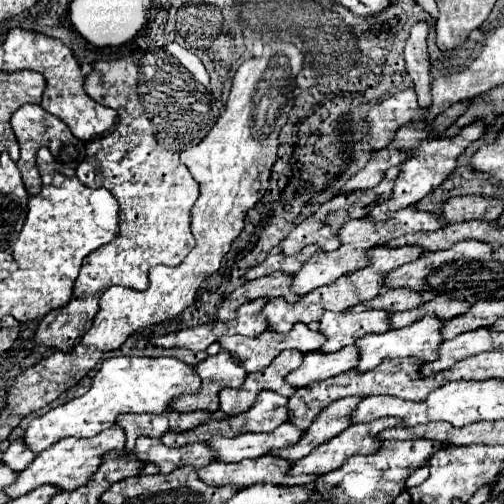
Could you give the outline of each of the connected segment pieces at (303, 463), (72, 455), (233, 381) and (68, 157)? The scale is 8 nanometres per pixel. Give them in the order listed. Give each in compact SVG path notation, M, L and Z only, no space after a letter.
M396 417L376 419L372 423L350 425L330 441L318 445L310 455L296 461L288 475L324 475L328 471L338 469L352 455L372 455L378 451L380 441L378 433L388 427L398 427L400 421Z
M112 425L110 429L106 429L104 433L100 433L100 437L90 437L90 439L66 437L64 441L50 445L46 451L36 455L36 459L28 465L28 469L20 471L16 481L12 485L8 485L8 489L4 493L10 499L16 499L20 495L30 493L32 489L36 489L40 485L56 485L60 491L74 491L74 489L78 489L90 481L90 477L94 475L94 471L102 463L102 455L108 451L114 451L114 449L122 451L124 441L126 441L124 431L118 425Z
M220 351L212 357L194 365L196 373L202 379L200 393L184 395L172 401L176 411L196 411L204 409L208 413L218 409L218 391L224 387L240 387L246 379L246 371L230 357L228 351Z
M34 103L22 105L12 115L10 125L12 125L14 133L16 133L18 143L20 143L20 159L18 159L16 165L20 169L20 175L24 179L24 185L26 185L30 195L40 193L40 173L36 169L36 151L40 147L48 147L50 153L54 155L54 159L58 159L60 163L64 163L64 165L68 165L72 169L76 169L80 165L80 161L84 161L84 143L72 135L72 131L68 129L68 125L64 121L60 121L54 115L50 115L40 105L34 105Z

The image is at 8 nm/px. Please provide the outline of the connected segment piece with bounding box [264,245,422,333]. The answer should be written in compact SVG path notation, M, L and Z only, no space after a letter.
M376 247L376 249L368 249L368 261L370 265L364 269L358 269L354 273L348 273L340 279L336 279L330 285L324 285L320 289L310 291L308 295L300 297L300 301L296 303L286 303L284 299L276 299L276 301L268 301L264 307L264 317L268 321L268 329L274 333L288 333L292 329L294 323L310 323L310 321L318 321L322 317L324 311L346 311L348 307L368 301L372 297L376 297L382 291L382 279L388 271L414 261L418 255L422 253L420 247L398 247L398 249L386 249L386 247Z

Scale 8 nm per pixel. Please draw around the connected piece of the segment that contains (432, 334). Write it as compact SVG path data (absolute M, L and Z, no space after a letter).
M424 315L420 321L414 321L408 327L400 327L400 329L390 329L386 333L380 335L366 335L360 341L356 341L358 347L358 365L356 371L364 373L368 369L378 367L382 361L386 359L398 359L398 357L416 357L420 361L434 361L436 359L436 349L442 343L440 337L440 327L444 323L434 315Z

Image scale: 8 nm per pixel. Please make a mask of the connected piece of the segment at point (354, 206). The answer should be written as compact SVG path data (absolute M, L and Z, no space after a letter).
M390 167L390 169L386 171L384 179L382 179L376 187L364 189L364 191L362 191L362 189L360 189L360 191L352 191L352 193L346 193L346 195L336 195L336 197L332 197L330 201L326 201L324 205L320 205L320 209L318 209L314 215L306 217L302 223L294 225L294 227L290 229L290 233L280 241L282 253L284 253L284 255L294 255L294 253L298 253L302 247L314 245L314 243L318 243L318 247L320 247L322 251L334 251L334 249L338 249L338 247L340 247L340 241L338 241L338 235L336 235L336 233L338 233L340 225L344 225L344 223L350 221L350 219L362 219L378 201L390 197L396 175L398 175L398 167Z

